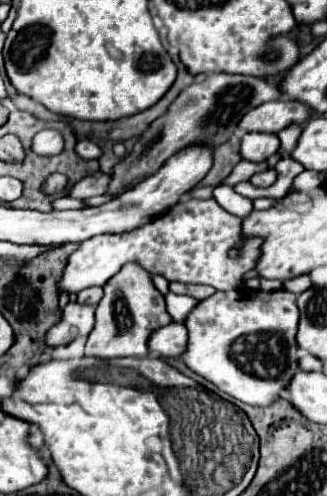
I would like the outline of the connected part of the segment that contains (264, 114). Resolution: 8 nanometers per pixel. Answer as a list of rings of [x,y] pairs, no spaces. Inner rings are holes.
[[[276,100],[276,102],[266,102],[252,112],[248,112],[238,128],[244,132],[268,132],[268,134],[278,134],[286,126],[294,124],[304,124],[310,120],[310,110],[302,102],[290,102],[290,100]]]

